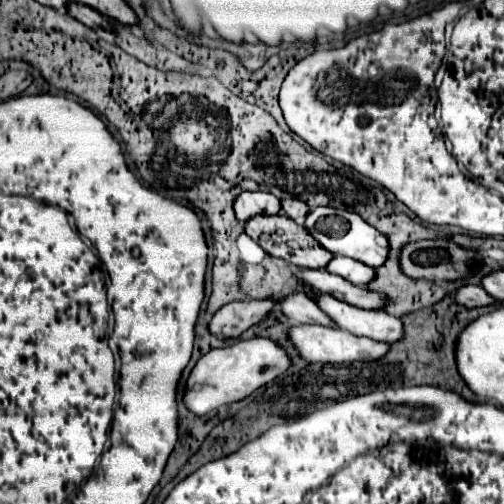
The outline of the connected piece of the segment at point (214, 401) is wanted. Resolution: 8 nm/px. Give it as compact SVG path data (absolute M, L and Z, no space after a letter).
M250 339L250 341L238 341L236 345L224 347L224 349L212 349L206 355L202 355L194 369L190 371L186 379L186 391L184 391L184 405L194 415L206 415L214 409L218 409L224 403L240 401L254 393L258 387L274 381L278 375L282 375L288 369L290 361L286 357L286 351L280 349L270 339Z

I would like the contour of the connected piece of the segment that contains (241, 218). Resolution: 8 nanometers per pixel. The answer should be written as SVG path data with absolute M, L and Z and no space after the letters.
M242 191L234 201L234 213L240 225L254 215L276 215L280 213L280 199L266 191Z

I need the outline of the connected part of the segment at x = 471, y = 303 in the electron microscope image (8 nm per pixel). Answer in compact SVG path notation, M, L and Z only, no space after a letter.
M462 285L454 293L454 301L462 307L482 307L490 305L494 299L480 285Z

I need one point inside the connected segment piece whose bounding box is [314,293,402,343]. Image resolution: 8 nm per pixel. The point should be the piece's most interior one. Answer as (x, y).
(378, 325)

